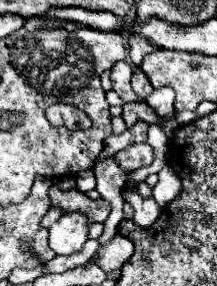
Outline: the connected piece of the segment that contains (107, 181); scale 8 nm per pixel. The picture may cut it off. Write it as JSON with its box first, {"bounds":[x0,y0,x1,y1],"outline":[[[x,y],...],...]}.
{"bounds":[94,157,126,245],"outline":[[[114,157],[98,161],[94,165],[94,173],[96,173],[96,181],[98,181],[98,185],[96,185],[98,193],[112,205],[108,219],[104,221],[104,233],[98,239],[100,245],[106,245],[108,241],[112,241],[116,237],[118,223],[124,219],[124,215],[122,215],[124,199],[122,199],[120,191],[122,191],[122,185],[126,185],[126,173],[114,163]]]}

